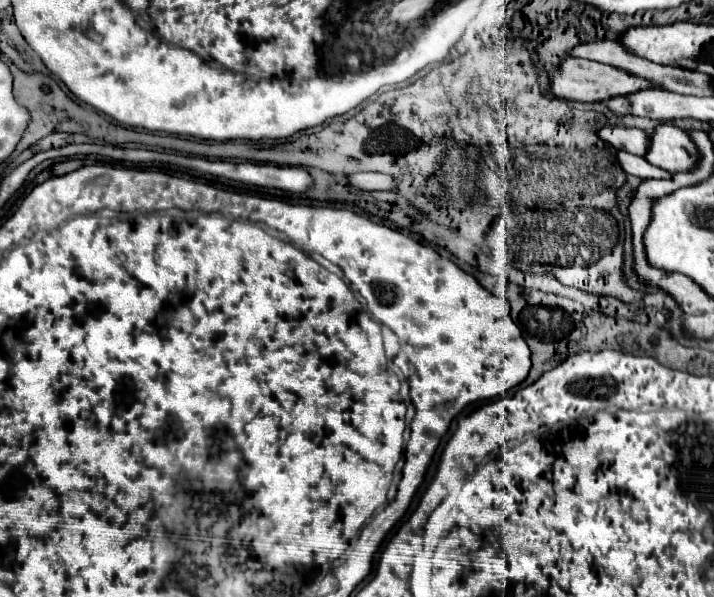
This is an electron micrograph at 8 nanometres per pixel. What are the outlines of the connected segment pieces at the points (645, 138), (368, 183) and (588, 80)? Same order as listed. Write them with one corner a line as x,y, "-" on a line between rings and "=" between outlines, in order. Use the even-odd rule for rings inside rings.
606,126
598,132
598,136
612,144
616,150
624,150
636,156
646,156
650,150
650,134
638,128
624,128
624,126
=
360,172
360,174
348,176
348,180
350,184
362,190
394,190
396,188
394,178
388,174
380,174
380,172
=
566,58
560,68
550,72
550,88
558,98
566,100
578,100
578,102
606,102
616,96
628,96
640,90
662,90
660,86
654,86
650,80
644,80
640,76
634,76
630,72
624,72
614,66
606,66
594,60
584,58

